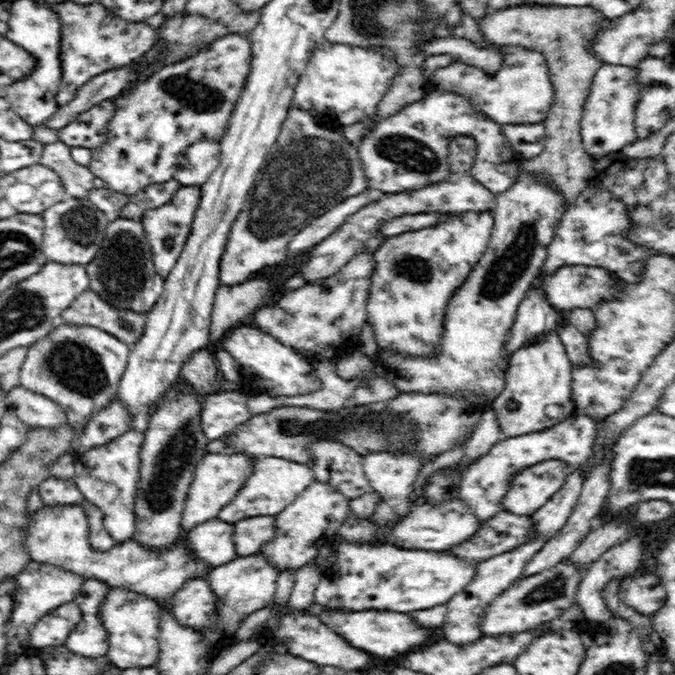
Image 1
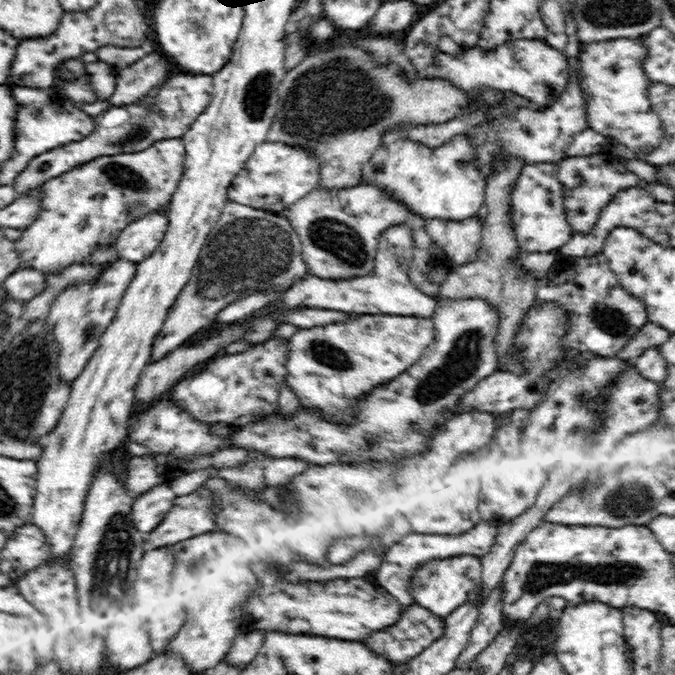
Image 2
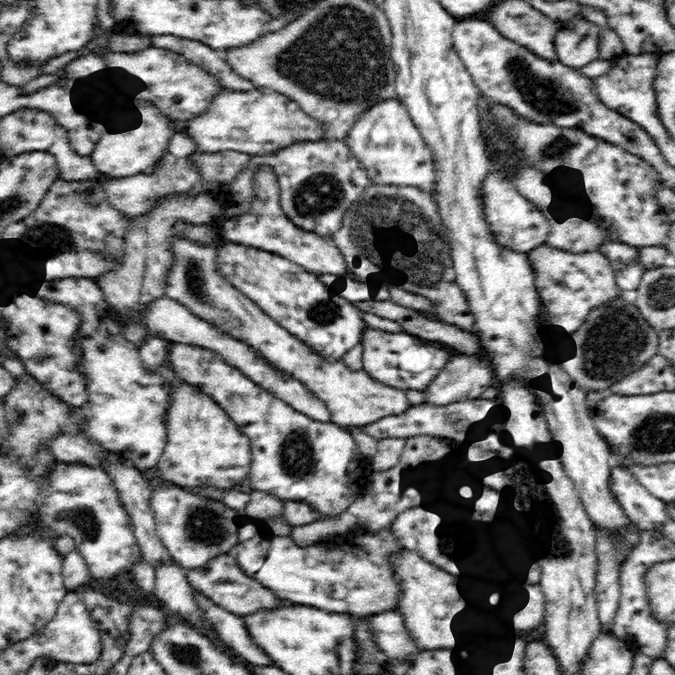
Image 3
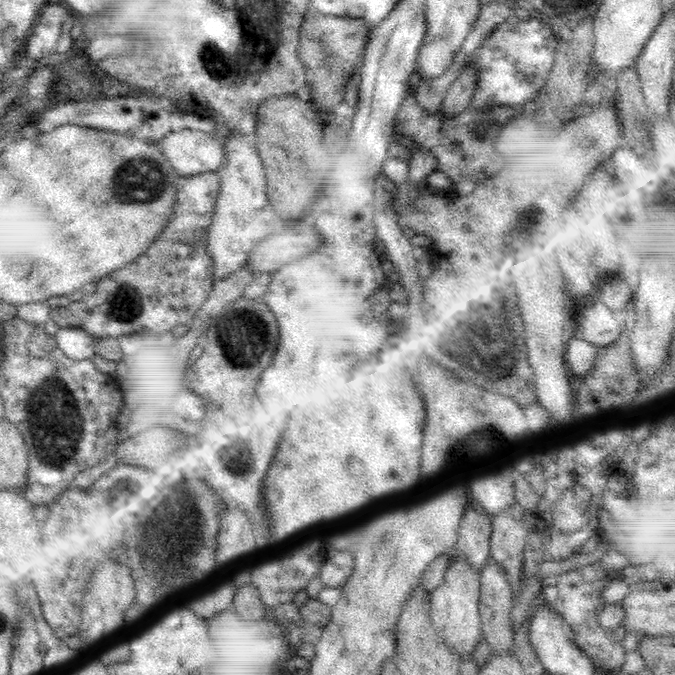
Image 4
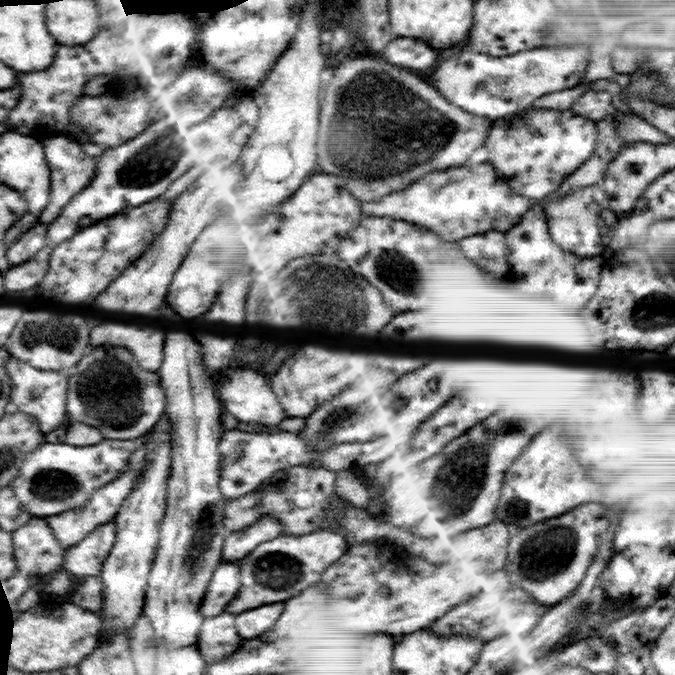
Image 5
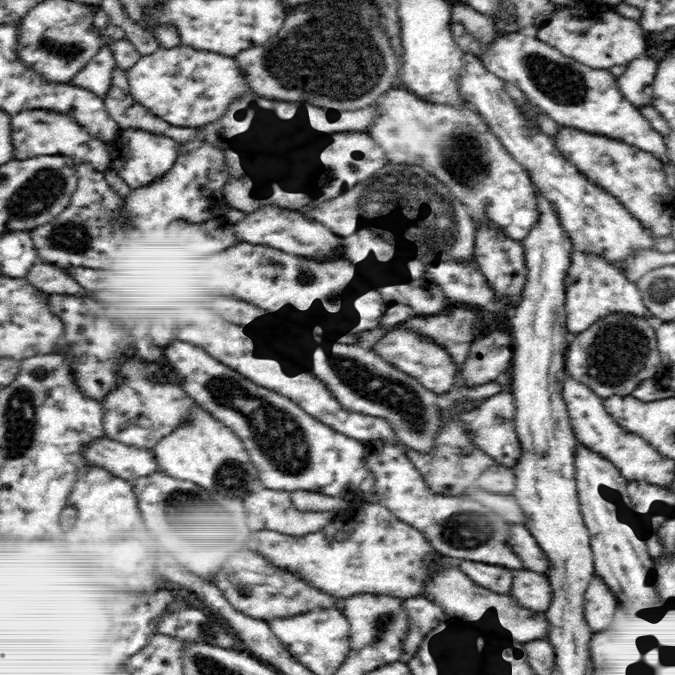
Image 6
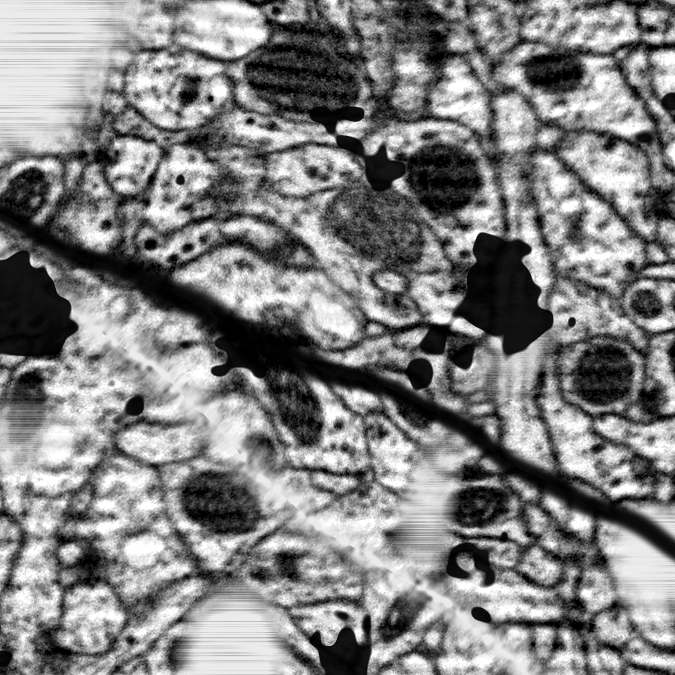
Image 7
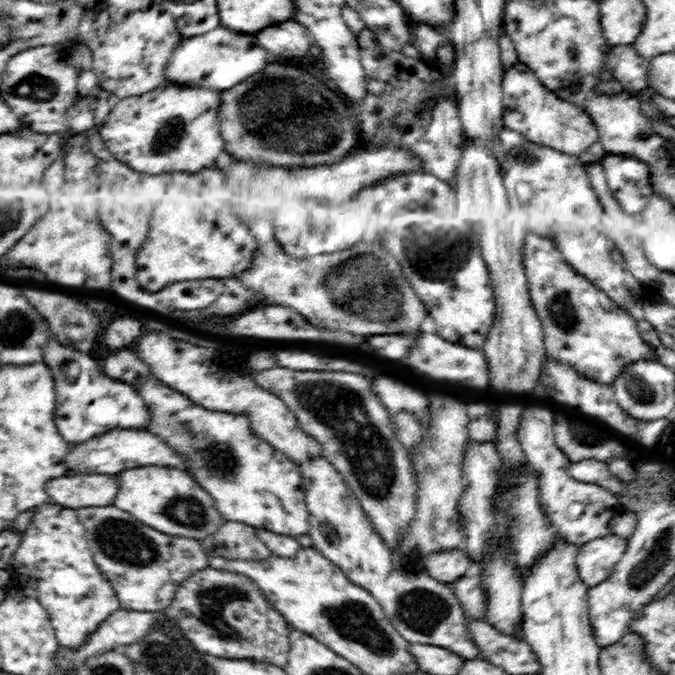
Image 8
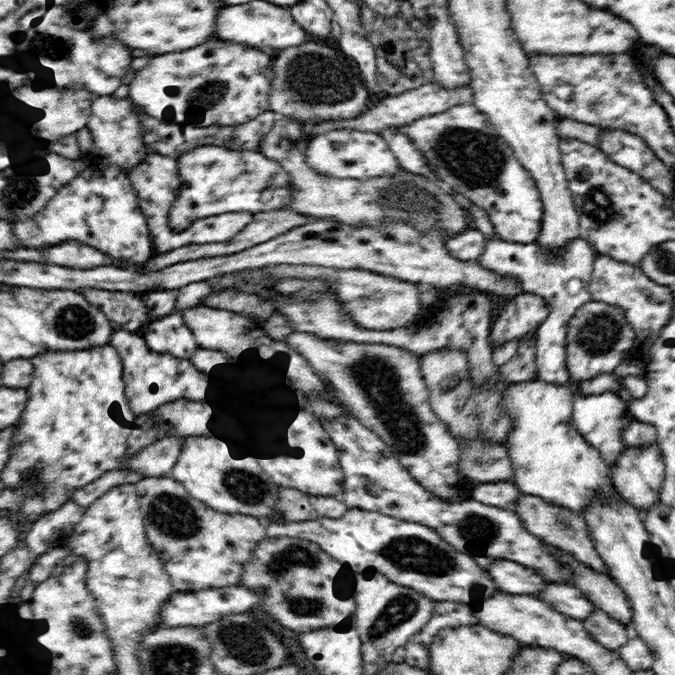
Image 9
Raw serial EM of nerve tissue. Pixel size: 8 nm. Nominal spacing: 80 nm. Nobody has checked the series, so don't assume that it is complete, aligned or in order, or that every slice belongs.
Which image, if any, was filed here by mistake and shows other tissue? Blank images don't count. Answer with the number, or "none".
4

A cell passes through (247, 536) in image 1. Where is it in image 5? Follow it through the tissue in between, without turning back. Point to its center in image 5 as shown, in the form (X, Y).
(250, 625)

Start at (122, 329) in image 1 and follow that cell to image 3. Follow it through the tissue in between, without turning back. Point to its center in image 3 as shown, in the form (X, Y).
(657, 376)

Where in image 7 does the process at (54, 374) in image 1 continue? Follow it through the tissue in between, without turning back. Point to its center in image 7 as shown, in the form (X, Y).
(671, 443)

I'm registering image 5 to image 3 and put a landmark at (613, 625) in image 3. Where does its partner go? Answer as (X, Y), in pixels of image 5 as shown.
(140, 671)

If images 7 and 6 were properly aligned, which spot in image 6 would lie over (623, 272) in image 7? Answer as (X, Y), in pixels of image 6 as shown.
(641, 256)

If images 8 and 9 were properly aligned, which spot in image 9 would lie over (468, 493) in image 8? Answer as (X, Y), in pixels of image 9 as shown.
(498, 431)

